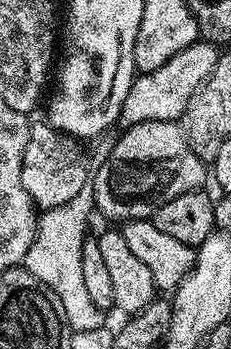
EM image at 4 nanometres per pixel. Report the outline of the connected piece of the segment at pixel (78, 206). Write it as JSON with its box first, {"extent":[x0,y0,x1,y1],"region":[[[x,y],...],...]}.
{"extent":[22,185,104,331],"region":[[[90,185],[76,193],[65,205],[48,207],[38,216],[35,225],[35,236],[27,250],[27,256],[23,258],[22,266],[27,268],[37,281],[49,285],[57,297],[61,297],[61,306],[65,309],[67,324],[72,331],[81,329],[97,329],[104,326],[104,308],[93,303],[93,297],[89,297],[85,280],[81,274],[81,249],[83,241],[88,236],[87,214],[95,211],[95,194]]]}

